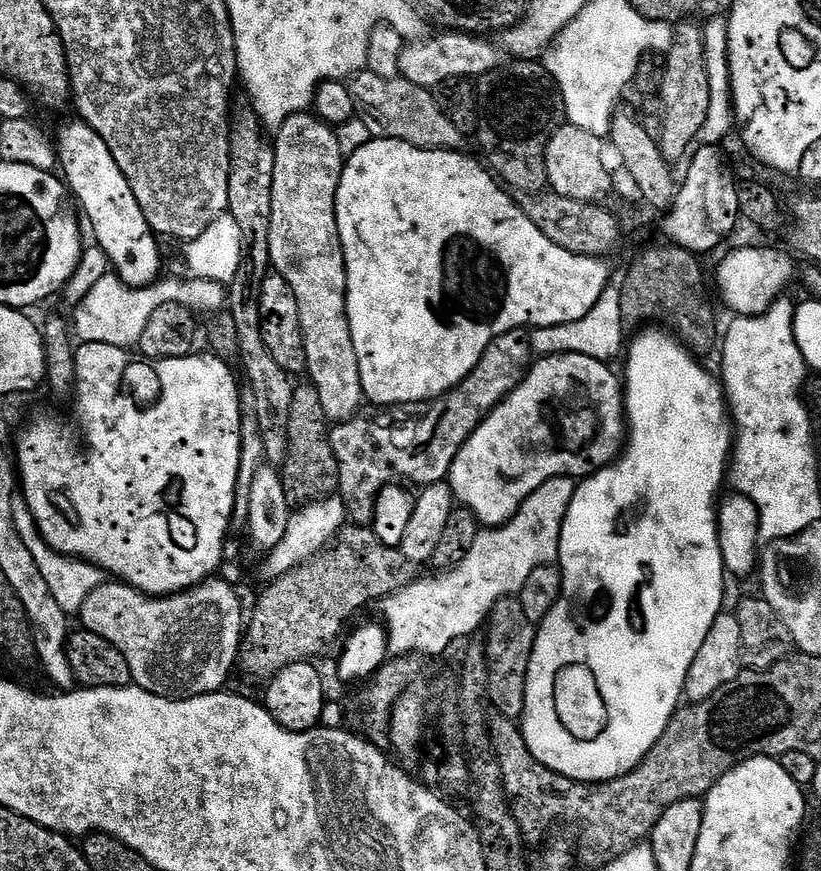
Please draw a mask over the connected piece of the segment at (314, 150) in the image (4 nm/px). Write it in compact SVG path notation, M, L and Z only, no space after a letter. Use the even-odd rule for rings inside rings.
M299 112L281 124L274 143L276 161L270 222L272 268L290 282L292 293L298 298L308 359L307 375L322 398L324 415L332 422L348 421L357 415L366 397L346 314L348 271L336 217L336 195L346 155L339 145L337 129L308 112Z

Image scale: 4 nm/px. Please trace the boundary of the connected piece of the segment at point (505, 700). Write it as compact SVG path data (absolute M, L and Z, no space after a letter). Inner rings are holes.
M508 596L505 600L499 600L494 606L490 620L491 623L496 623L492 628L492 637L487 637L486 640L491 670L489 674L491 700L495 711L501 717L516 722L524 715L526 678L538 628L533 621L528 620L523 602L516 596Z

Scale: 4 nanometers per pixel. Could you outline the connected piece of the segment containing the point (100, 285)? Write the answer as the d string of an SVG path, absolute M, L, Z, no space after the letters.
M109 274L99 279L95 283L94 288L86 294L86 298L82 299L80 304L75 305L76 324L74 320L74 332L77 337L81 336L84 344L88 343L109 343L119 348L131 349L133 346L139 345L142 334L146 334L146 326L150 323L150 318L154 315L154 310L158 310L158 306L163 304L175 304L179 302L182 306L191 308L197 314L205 314L204 312L220 312L225 311L226 305L230 300L230 292L225 285L214 282L213 280L201 280L199 278L191 278L192 280L164 280L157 279L155 284L147 286L133 286L127 284L125 280L121 280L119 275Z

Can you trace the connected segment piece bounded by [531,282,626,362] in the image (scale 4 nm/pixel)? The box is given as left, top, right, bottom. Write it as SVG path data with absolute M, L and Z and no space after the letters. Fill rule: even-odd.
M612 282L604 289L602 298L598 298L594 310L590 310L586 318L578 318L578 322L566 322L562 326L535 329L531 333L532 351L540 358L573 352L574 354L586 354L595 360L612 362L612 359L619 352L621 355L626 348L624 324L626 325L624 294L621 285Z

